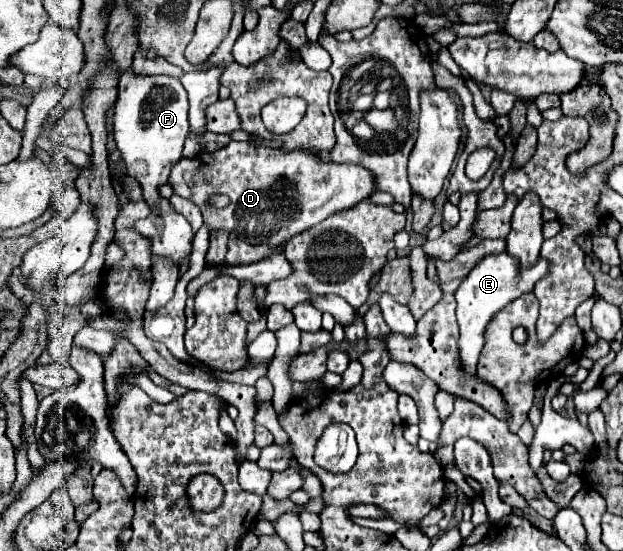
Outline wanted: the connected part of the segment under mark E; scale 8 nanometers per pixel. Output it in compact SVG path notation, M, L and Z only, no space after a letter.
M490 253L486 257L482 257L472 271L468 273L468 277L462 281L462 285L456 289L456 319L460 325L460 359L462 365L468 373L476 371L476 363L478 363L478 355L482 351L484 345L484 327L488 325L490 317L500 311L506 303L518 299L522 293L530 293L534 289L534 283L538 279L542 279L548 271L548 263L544 259L538 261L536 267L532 269L520 269L518 261L514 257L510 257L508 253Z

